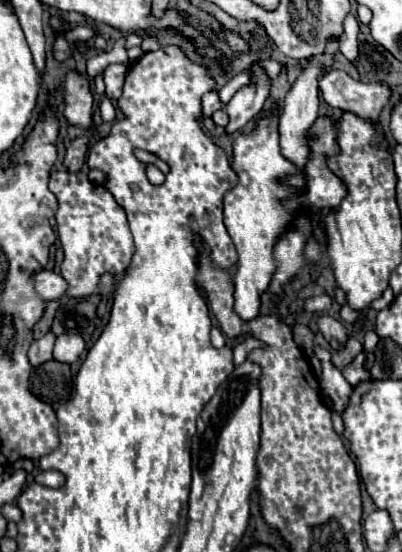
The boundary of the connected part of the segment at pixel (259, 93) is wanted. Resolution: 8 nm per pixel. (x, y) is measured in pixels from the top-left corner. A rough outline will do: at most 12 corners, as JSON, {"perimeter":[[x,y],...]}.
{"perimeter":[[257,61],[249,65],[251,83],[225,107],[225,133],[243,129],[261,111],[271,77]]}

